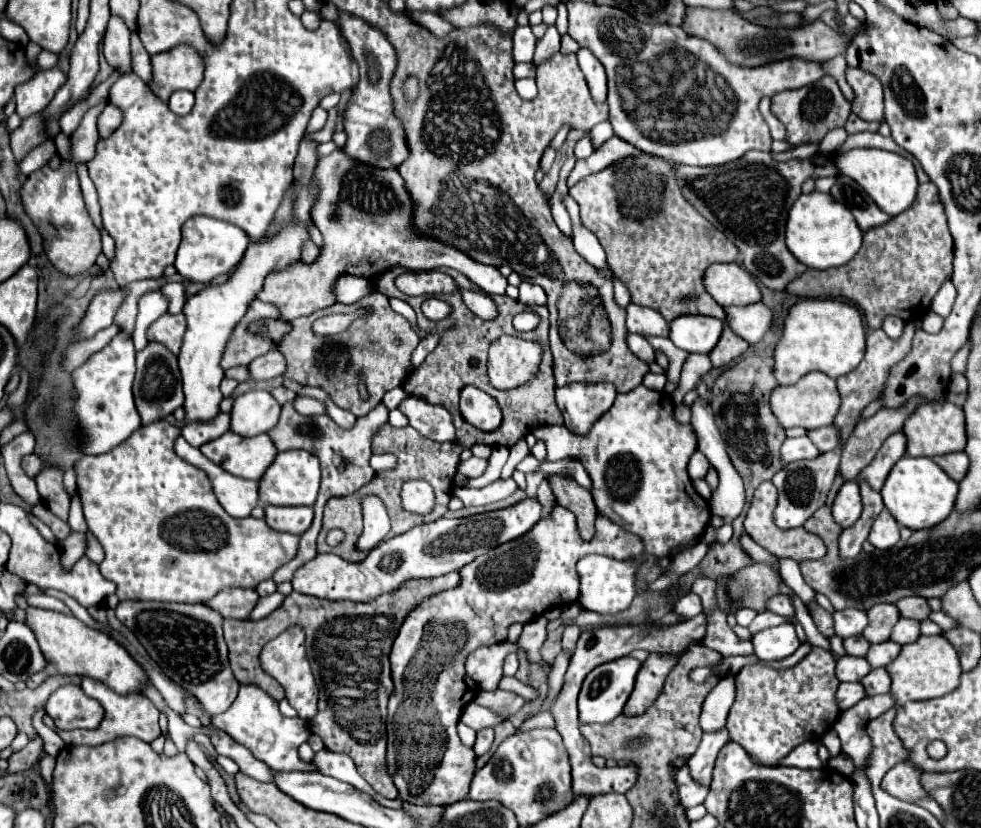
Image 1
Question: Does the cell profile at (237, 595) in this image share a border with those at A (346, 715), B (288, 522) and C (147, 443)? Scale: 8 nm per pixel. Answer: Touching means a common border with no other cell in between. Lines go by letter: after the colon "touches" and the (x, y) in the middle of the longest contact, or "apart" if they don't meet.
A: touches (236, 619)
B: apart
C: touches (228, 586)

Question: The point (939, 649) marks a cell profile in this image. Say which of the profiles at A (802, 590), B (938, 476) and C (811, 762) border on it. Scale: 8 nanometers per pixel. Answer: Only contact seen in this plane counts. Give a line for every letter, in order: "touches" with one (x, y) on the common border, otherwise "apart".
A: apart
B: apart
C: apart

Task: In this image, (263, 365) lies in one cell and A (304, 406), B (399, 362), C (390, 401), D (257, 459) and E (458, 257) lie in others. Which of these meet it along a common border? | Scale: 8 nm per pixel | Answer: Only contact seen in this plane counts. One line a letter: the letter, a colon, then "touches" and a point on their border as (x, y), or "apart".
A: apart
B: touches (284, 357)
C: apart
D: apart
E: touches (260, 354)

